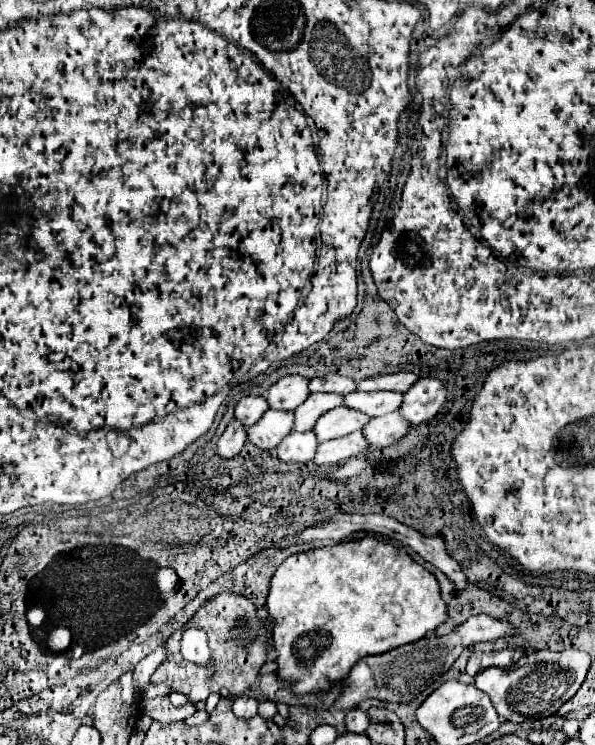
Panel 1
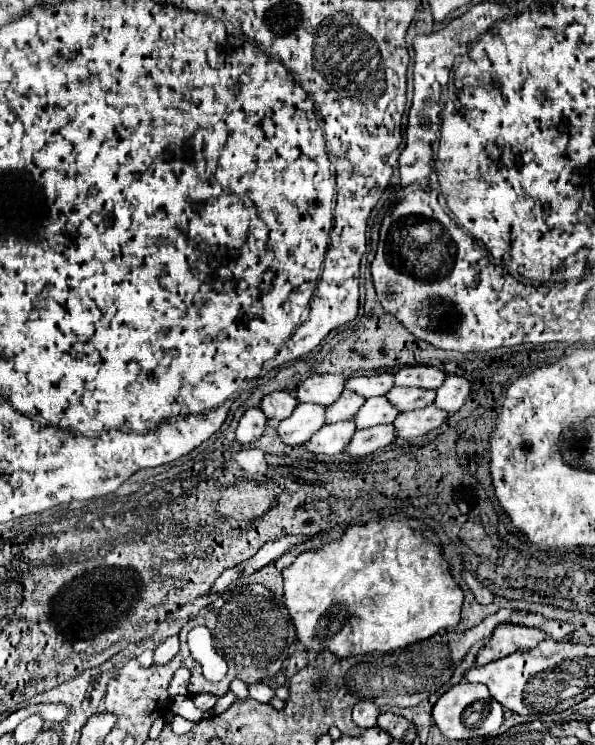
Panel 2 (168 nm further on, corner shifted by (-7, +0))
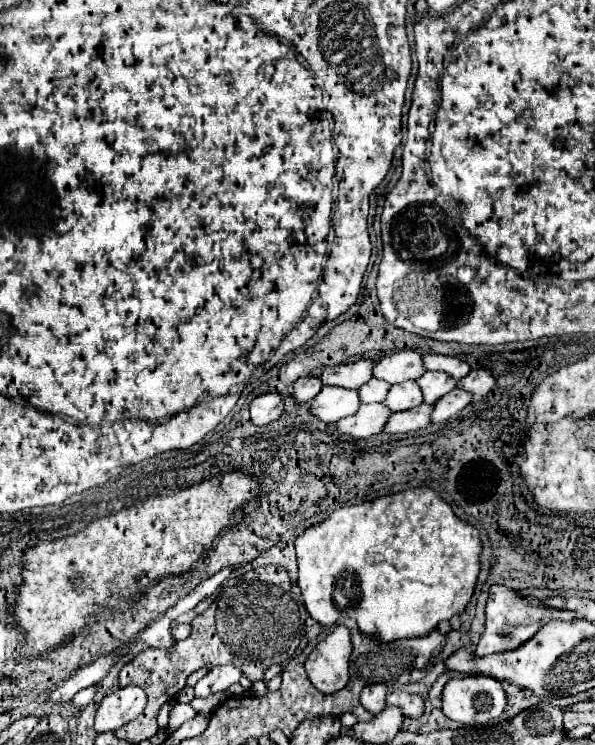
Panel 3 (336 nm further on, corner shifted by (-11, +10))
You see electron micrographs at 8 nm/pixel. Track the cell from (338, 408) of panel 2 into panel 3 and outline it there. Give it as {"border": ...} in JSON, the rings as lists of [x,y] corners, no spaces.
{"border":[[[372,378],[372,380],[370,380],[370,382],[366,382],[362,388],[358,388],[358,394],[360,394],[362,404],[384,402],[384,396],[388,396],[388,388],[390,388],[390,384],[388,384],[388,382]]]}

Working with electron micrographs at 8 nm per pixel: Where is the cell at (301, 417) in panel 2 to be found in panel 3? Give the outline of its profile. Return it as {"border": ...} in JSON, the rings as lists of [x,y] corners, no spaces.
{"border":[[[324,386],[322,392],[310,402],[310,408],[312,414],[318,416],[322,422],[332,424],[356,412],[356,408],[360,408],[360,396],[358,390]]]}

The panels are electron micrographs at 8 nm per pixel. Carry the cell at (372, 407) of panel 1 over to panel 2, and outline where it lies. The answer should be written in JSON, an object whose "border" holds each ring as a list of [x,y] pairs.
{"border":[[[392,388],[388,394],[384,394],[400,412],[406,410],[418,410],[424,406],[430,406],[434,402],[436,390],[422,390],[422,388]]]}

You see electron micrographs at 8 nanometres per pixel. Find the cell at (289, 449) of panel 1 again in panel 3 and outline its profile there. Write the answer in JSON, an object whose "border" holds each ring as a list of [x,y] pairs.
{"border":[[[384,402],[362,404],[356,414],[346,416],[338,422],[338,432],[346,432],[354,438],[370,438],[382,432],[390,414],[392,412]]]}

